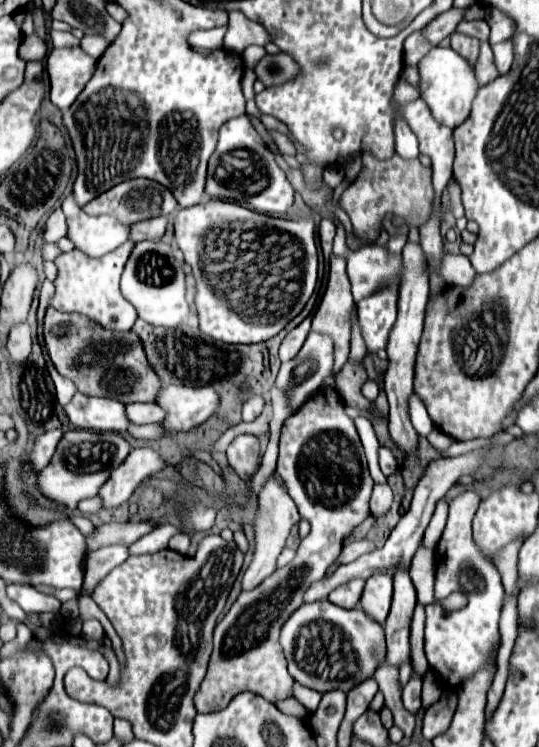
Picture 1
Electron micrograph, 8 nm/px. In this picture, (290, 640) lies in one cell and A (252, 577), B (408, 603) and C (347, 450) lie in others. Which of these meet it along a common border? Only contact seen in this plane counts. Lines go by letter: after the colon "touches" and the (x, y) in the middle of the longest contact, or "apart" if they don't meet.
A: apart
B: touches (385, 642)
C: touches (282, 647)

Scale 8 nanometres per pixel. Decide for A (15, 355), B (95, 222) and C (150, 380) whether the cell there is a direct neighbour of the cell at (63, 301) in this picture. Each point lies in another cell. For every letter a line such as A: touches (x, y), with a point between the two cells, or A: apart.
A: apart
B: touches (100, 255)
C: touches (88, 319)

